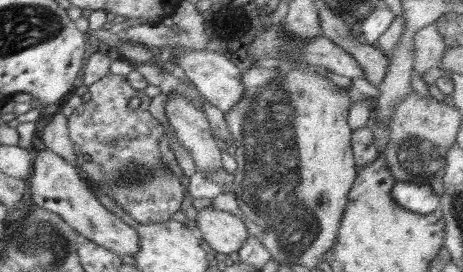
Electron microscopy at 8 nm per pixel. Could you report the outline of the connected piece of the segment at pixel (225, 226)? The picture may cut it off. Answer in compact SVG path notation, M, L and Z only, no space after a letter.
M211 206L203 208L196 216L201 238L219 254L229 256L239 252L251 238L243 220L232 213Z

